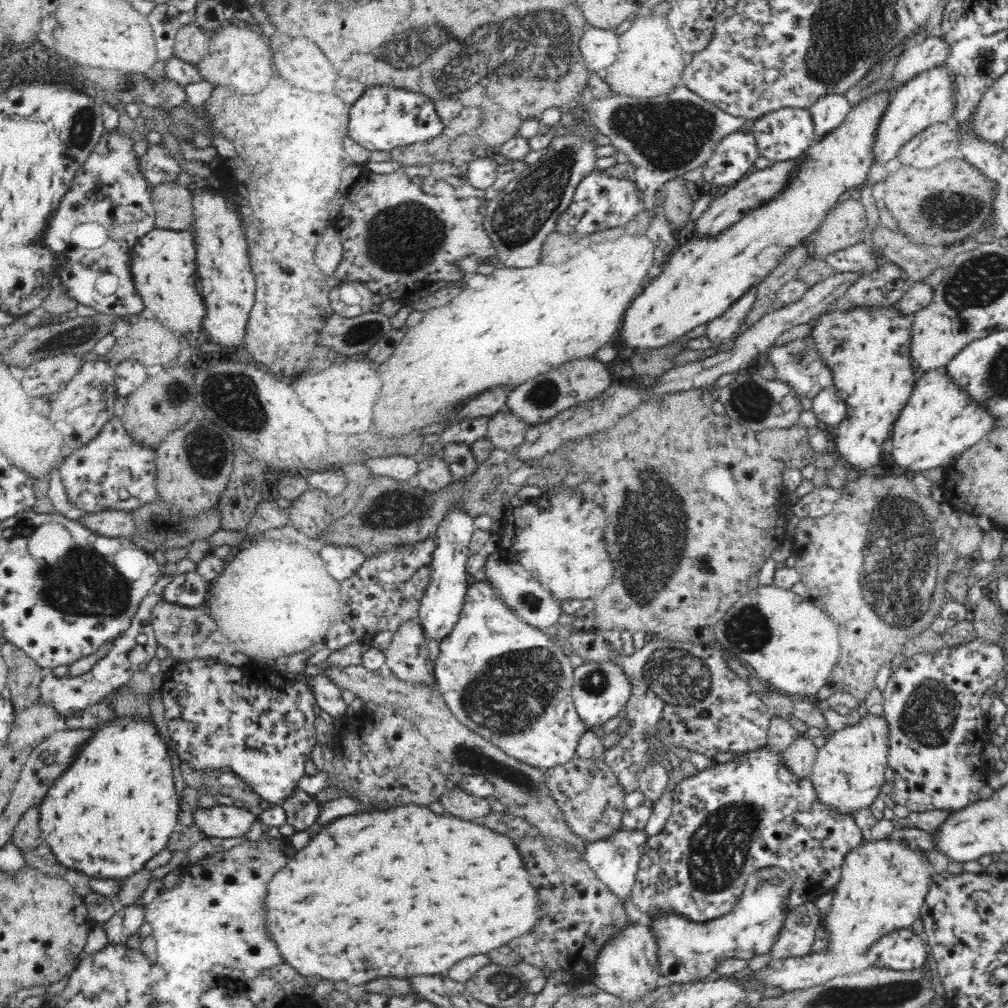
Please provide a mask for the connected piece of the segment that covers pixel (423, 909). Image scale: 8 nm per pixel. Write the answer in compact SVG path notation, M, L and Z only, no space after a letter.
M416 803L394 805L386 810L374 810L374 812L370 810L360 818L346 815L336 820L334 824L324 826L313 835L304 848L297 850L292 860L268 882L268 894L265 900L270 933L283 955L284 962L298 970L304 977L316 974L324 980L342 979L354 986L364 985L374 978L438 974L438 972L450 970L458 960L474 954L497 956L510 940L532 933L539 924L538 920L542 913L540 895L530 882L530 873L514 840L504 833L494 832L492 828L478 826L474 822L466 822L446 814L436 807Z

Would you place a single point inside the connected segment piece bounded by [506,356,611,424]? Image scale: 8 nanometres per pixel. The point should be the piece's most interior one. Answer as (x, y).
(535, 401)

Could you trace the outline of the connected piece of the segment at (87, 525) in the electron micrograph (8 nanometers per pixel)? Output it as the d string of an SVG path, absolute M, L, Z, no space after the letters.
M106 510L102 512L83 513L76 518L84 529L108 538L127 537L132 538L137 534L132 523L132 514L120 510Z

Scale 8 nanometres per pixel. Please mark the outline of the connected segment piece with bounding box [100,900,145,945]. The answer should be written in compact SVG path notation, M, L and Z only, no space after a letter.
M145 900L134 905L121 906L110 920L100 924L108 945L125 944L130 936L137 934L143 924L143 905Z

